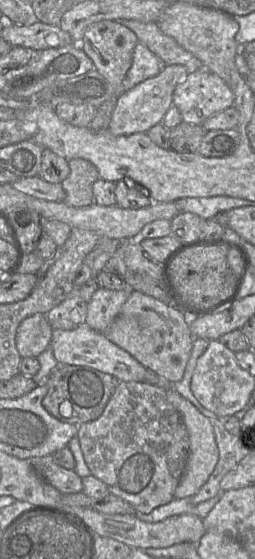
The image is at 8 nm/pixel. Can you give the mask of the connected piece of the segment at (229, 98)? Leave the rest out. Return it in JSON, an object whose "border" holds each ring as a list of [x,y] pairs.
{"border":[[[207,69],[190,72],[173,92],[173,106],[181,113],[183,122],[202,126],[204,122],[234,105],[235,96],[228,85],[216,74]]]}

